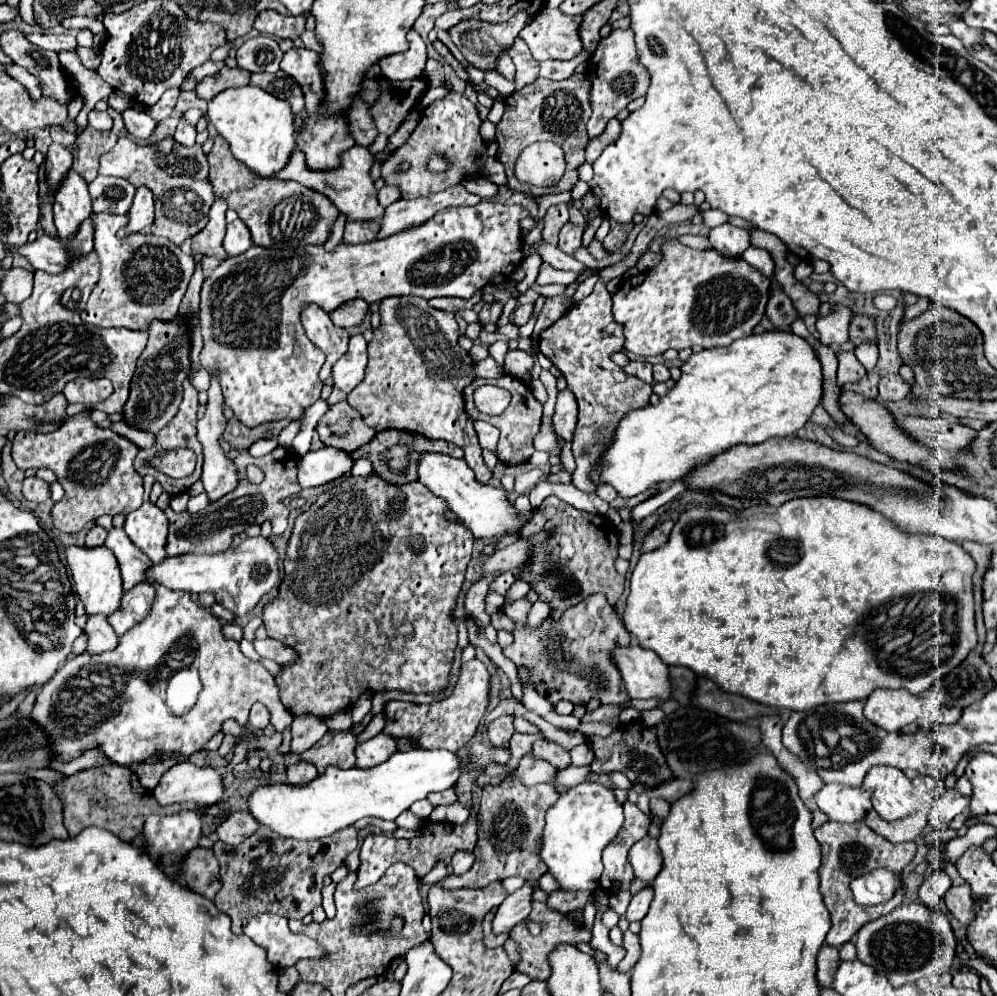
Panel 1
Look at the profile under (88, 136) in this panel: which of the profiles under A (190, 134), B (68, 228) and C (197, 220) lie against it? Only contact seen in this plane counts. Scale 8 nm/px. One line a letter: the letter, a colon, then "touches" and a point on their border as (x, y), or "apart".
A: apart
B: touches (79, 175)
C: touches (103, 154)

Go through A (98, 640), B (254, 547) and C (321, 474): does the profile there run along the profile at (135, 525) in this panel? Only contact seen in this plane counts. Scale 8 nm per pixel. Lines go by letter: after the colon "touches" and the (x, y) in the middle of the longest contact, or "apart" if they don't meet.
A: apart
B: touches (162, 561)
C: apart

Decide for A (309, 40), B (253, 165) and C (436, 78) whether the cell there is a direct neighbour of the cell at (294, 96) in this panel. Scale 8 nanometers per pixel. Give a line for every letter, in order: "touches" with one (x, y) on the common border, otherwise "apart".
A: apart
B: touches (274, 96)
C: apart

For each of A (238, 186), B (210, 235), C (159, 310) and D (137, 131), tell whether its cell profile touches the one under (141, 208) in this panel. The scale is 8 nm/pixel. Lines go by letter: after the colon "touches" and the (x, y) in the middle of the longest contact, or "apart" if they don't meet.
A: apart
B: apart
C: touches (124, 227)
D: apart

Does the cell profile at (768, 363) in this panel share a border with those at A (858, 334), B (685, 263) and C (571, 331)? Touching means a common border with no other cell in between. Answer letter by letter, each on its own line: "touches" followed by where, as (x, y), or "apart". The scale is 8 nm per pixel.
A: apart
B: touches (727, 345)
C: touches (610, 442)

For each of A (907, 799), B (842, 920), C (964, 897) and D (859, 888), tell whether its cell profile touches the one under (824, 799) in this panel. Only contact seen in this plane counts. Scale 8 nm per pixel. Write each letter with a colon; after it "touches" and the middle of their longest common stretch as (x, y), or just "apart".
A: touches (870, 795)
B: touches (845, 822)
C: apart
D: apart

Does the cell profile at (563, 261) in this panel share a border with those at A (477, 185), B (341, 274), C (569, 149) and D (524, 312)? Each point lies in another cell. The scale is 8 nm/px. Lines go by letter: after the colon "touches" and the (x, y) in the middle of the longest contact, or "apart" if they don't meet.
A: apart
B: touches (521, 252)
C: apart
D: apart

